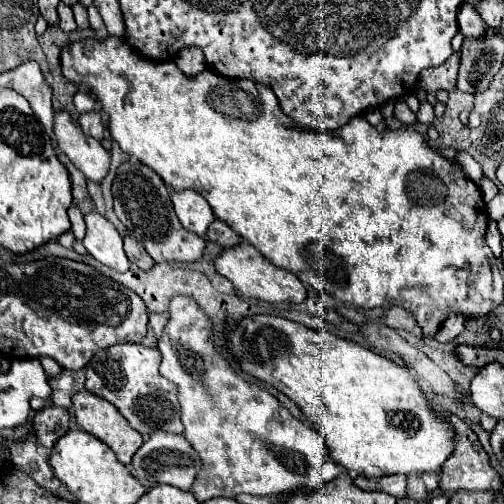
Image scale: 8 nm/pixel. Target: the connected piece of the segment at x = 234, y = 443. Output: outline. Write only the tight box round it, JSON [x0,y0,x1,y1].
[158,297,333,501]

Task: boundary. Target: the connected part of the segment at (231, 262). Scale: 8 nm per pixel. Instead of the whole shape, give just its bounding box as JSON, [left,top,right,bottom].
[216,243,306,303]

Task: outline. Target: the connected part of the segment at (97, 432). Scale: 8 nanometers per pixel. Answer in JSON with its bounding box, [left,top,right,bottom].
[72,389,142,465]

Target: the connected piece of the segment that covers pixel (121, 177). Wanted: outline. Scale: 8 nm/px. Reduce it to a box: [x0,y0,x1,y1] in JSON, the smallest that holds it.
[112,157,206,263]

